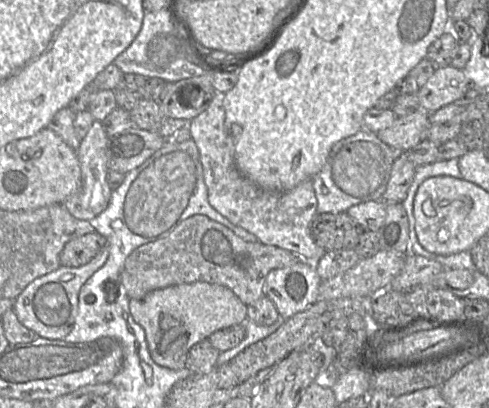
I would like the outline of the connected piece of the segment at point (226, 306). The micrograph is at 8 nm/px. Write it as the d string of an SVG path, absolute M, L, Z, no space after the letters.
M202 281L168 286L153 290L141 299L129 299L129 312L144 330L151 359L171 370L185 367L192 346L215 331L247 319L247 306L230 289Z

